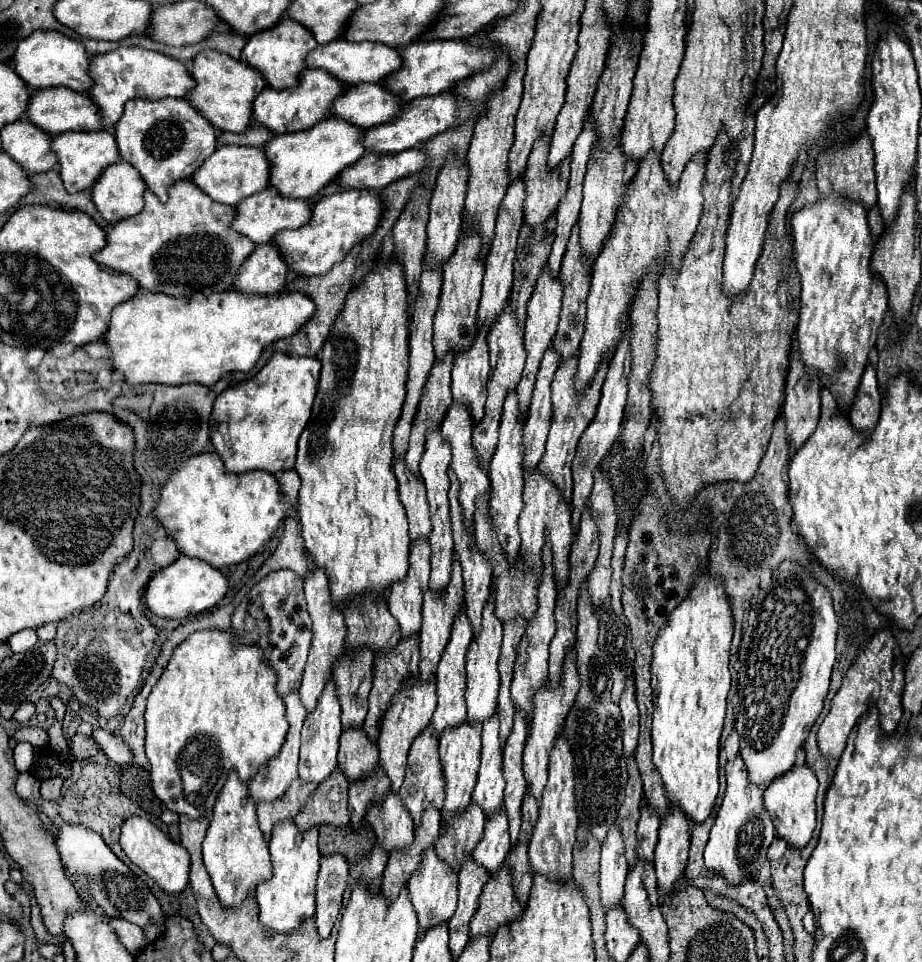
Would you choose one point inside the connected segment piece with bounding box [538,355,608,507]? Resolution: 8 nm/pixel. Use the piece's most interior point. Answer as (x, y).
(570, 415)

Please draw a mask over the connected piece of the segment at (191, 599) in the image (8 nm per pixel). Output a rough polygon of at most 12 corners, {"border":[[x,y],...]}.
{"border":[[180,555],[146,585],[158,617],[186,619],[216,607],[228,579]]}

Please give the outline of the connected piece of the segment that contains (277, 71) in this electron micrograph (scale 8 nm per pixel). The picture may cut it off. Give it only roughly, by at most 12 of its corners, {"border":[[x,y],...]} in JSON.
{"border":[[292,17],[254,33],[242,57],[270,87],[306,71],[314,35]]}

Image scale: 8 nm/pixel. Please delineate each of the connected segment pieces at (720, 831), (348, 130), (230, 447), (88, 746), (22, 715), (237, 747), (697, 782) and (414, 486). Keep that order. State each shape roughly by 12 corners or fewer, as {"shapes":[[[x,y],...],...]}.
{"shapes":[[[740,757],[704,849],[728,885],[754,879],[774,825]],[[330,117],[266,145],[270,185],[310,199],[364,157],[366,129]],[[276,353],[218,395],[230,473],[294,469],[320,367]],[[74,735],[70,755],[76,761],[90,759],[98,753],[92,737]],[[22,703],[14,715],[26,725],[36,715],[34,703]],[[198,631],[146,705],[152,789],[190,819],[286,741],[262,651]],[[696,583],[654,643],[654,765],[702,825],[718,797],[732,615]],[[404,461],[394,465],[410,541],[430,537],[426,487]]]}

